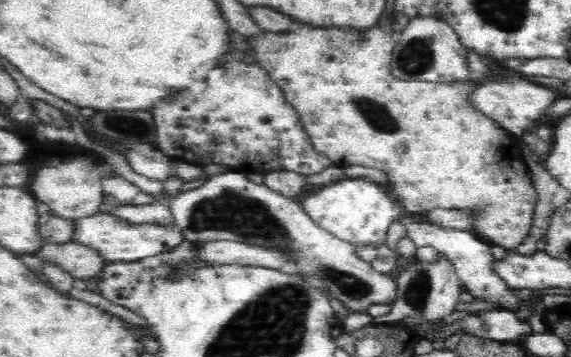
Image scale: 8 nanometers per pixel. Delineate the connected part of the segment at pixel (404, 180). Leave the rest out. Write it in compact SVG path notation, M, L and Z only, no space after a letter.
M383 22L379 24L347 33L343 27L319 27L319 26L298 26L297 32L289 32L289 34L265 32L264 34L253 34L246 36L246 40L250 43L254 55L261 63L265 70L269 70L269 76L273 82L280 86L284 91L285 100L295 107L297 114L303 121L304 129L307 130L308 137L311 138L313 148L325 156L326 160L337 162L347 162L345 166L369 166L371 168L379 168L383 170L389 180L391 180L391 199L394 206L398 210L400 216L408 216L411 214L419 214L425 210L434 209L449 209L460 210L460 208L475 208L475 206L485 206L485 214L479 216L477 224L475 224L475 232L483 232L483 238L489 238L489 242L497 244L497 246L505 246L506 250L517 248L527 235L529 234L531 223L533 222L535 205L538 199L537 191L531 182L527 166L525 166L524 145L520 136L509 133L503 127L496 123L492 118L485 116L476 107L473 107L472 97L477 88L481 86L481 79L477 82L471 81L455 81L455 82L427 82L427 81L402 81L399 78L391 75L391 59L395 45L398 43L393 38L393 33L390 28Z

